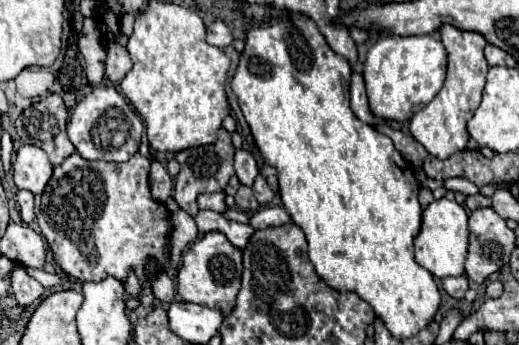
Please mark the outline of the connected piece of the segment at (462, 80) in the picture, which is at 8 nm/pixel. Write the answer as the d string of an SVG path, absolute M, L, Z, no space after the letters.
M450 24L440 26L440 38L448 52L448 76L442 90L436 94L436 98L412 116L410 132L432 156L444 160L450 154L466 148L466 142L468 142L466 122L472 118L472 114L480 106L482 90L486 84L488 64L484 58L484 46L488 42L478 32L458 30L456 26L450 26Z

